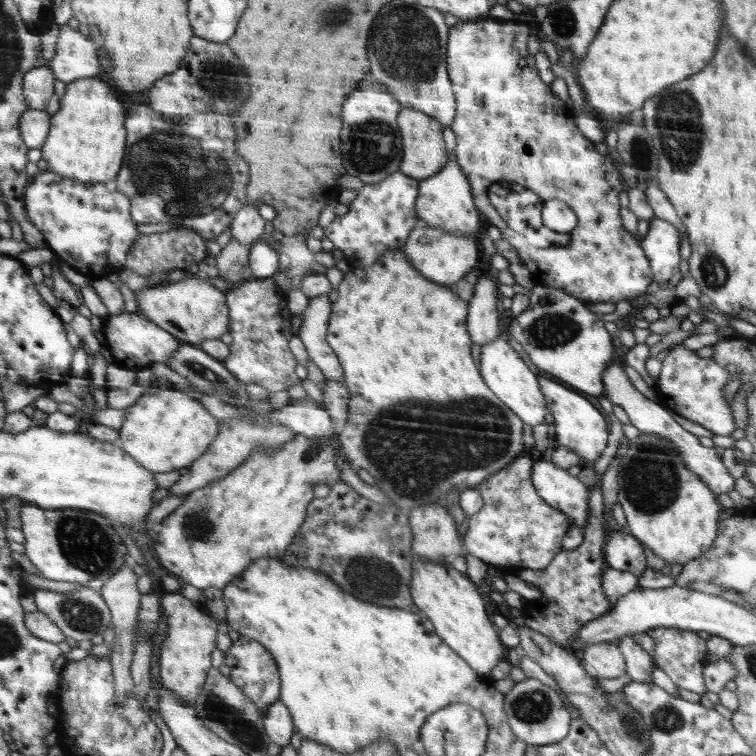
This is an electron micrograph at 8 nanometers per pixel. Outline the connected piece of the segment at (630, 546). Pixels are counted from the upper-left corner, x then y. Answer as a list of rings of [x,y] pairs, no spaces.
[[[606,529],[605,557],[609,569],[630,572],[636,577],[642,577],[646,571],[646,556],[639,541],[625,531],[623,534]]]

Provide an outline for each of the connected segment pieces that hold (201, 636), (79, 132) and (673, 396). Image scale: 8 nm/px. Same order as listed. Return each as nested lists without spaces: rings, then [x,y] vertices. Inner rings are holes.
[[[180,591],[167,593],[162,598],[163,615],[168,622],[165,642],[160,655],[160,680],[163,688],[177,694],[182,702],[193,706],[206,681],[210,668],[210,652],[216,648],[216,622],[196,608],[190,600],[180,596]]]
[[[100,76],[67,84],[62,109],[53,116],[52,124],[48,140],[42,148],[50,171],[80,182],[113,183],[121,172],[127,132],[124,130],[122,102],[116,92],[100,80]]]
[[[684,344],[672,347],[664,360],[657,378],[657,391],[660,402],[667,409],[697,422],[715,434],[730,435],[736,430],[730,406],[722,398],[722,388],[727,384],[729,376],[724,366],[720,366],[712,359],[696,356],[696,350],[690,350]]]

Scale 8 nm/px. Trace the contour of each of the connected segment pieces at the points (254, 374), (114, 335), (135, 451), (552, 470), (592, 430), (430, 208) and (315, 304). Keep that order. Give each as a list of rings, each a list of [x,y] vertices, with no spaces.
[[[274,278],[252,279],[239,285],[235,285],[228,292],[228,308],[230,318],[229,332],[232,335],[232,345],[229,346],[230,354],[223,362],[225,366],[234,374],[242,384],[260,384],[269,392],[287,390],[291,386],[300,384],[300,379],[294,374],[296,368],[295,358],[292,358],[291,350],[288,350],[288,340],[290,340],[290,320],[292,315],[288,314],[284,308],[288,308],[288,300],[284,294],[278,292]]]
[[[124,313],[120,316],[105,318],[101,330],[103,345],[112,355],[112,364],[130,370],[146,369],[151,364],[167,364],[179,348],[180,340],[174,338],[169,331],[159,327],[156,323],[146,320],[136,313]]]
[[[174,387],[159,388],[145,393],[128,408],[114,446],[125,450],[143,467],[154,473],[178,471],[189,467],[213,444],[220,432],[220,421],[214,418],[198,399],[191,398]]]
[[[547,455],[533,466],[532,479],[537,493],[549,506],[570,519],[570,527],[584,530],[588,518],[588,492],[584,482],[556,466]]]
[[[538,375],[541,390],[548,400],[550,412],[554,416],[553,425],[556,427],[555,440],[562,447],[573,450],[582,460],[582,464],[593,465],[594,460],[600,458],[600,454],[606,448],[606,438],[608,438],[608,426],[604,416],[596,410],[596,406],[592,402],[588,402],[586,398],[582,398],[580,394],[564,388],[563,384],[556,384],[556,381]]]
[[[450,157],[450,163],[439,173],[434,174],[434,177],[419,181],[418,194],[414,203],[418,222],[423,226],[441,228],[452,234],[476,234],[480,224],[480,214],[474,208],[472,184],[468,178],[456,158]]]
[[[328,295],[310,298],[310,302],[304,315],[301,316],[300,334],[309,360],[312,360],[322,371],[325,380],[335,380],[344,382],[345,376],[343,368],[339,363],[336,353],[327,343],[327,326],[332,314],[332,303]]]

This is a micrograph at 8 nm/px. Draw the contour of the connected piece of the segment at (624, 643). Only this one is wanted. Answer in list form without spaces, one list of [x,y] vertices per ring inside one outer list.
[[[623,636],[616,642],[625,659],[625,675],[632,682],[652,683],[653,656],[634,643],[631,636]]]

